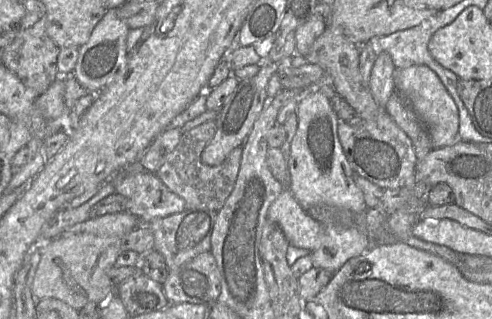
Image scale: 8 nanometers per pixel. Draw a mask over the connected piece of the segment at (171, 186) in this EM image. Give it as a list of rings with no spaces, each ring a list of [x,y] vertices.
[[[210,120],[183,133],[175,149],[167,156],[165,162],[156,172],[158,178],[170,191],[185,200],[186,209],[198,208],[218,211],[234,188],[243,146],[234,148],[219,165],[206,165],[201,160],[202,151],[213,138],[216,129],[216,121]]]

